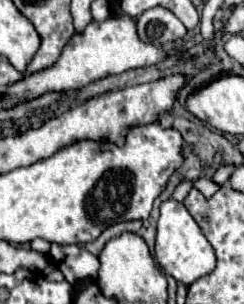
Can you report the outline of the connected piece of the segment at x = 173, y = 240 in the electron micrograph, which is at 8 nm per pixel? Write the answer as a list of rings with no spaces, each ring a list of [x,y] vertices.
[[[168,199],[160,205],[160,219],[158,219],[154,251],[156,251],[158,267],[166,275],[174,277],[178,283],[184,283],[184,285],[194,283],[196,279],[208,275],[216,267],[216,257],[214,257],[212,245],[208,243],[208,239],[204,237],[204,233],[200,231],[198,223],[188,213],[184,203],[174,201],[174,199]]]

